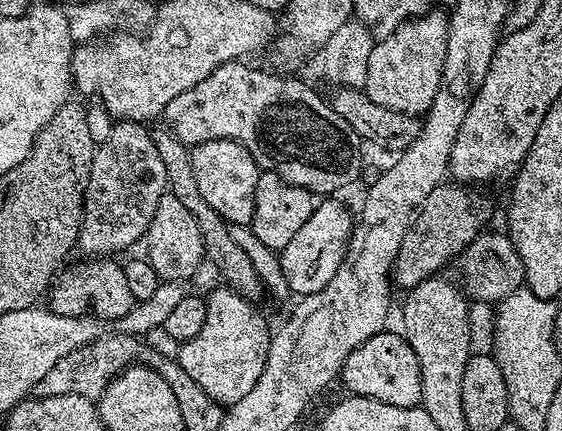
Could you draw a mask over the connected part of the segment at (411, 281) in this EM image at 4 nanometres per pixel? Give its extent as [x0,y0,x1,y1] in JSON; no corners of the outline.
[391,180,493,291]

